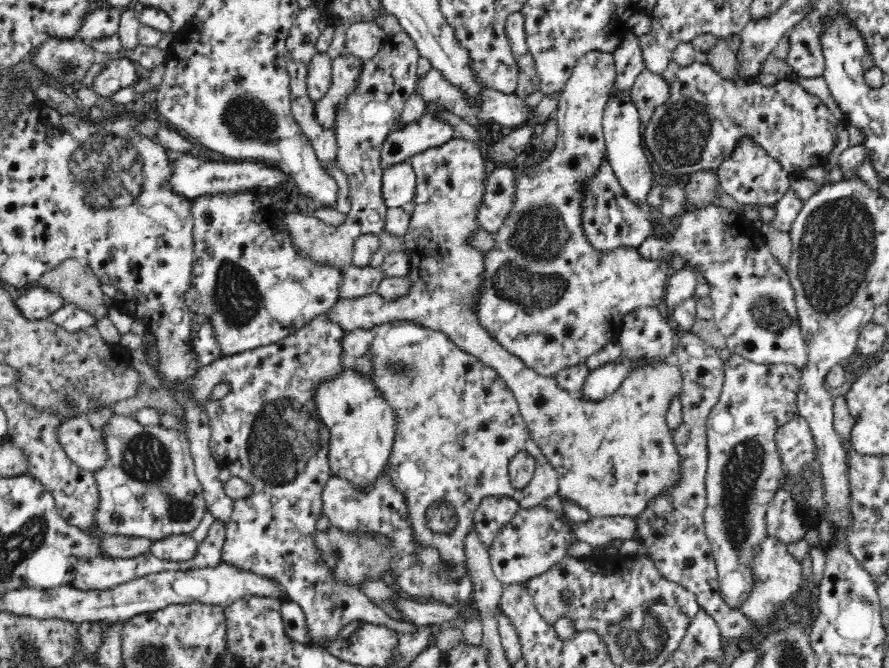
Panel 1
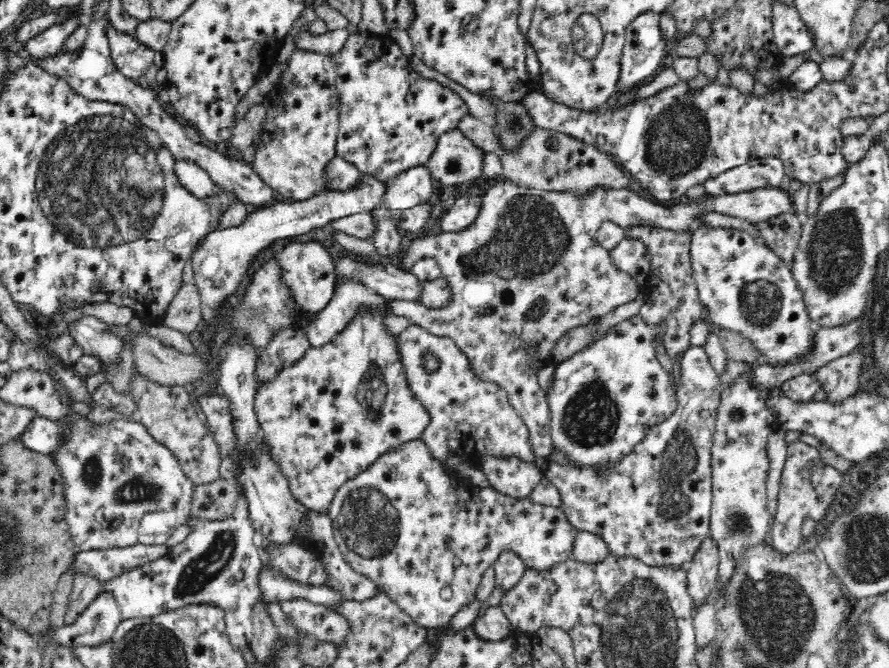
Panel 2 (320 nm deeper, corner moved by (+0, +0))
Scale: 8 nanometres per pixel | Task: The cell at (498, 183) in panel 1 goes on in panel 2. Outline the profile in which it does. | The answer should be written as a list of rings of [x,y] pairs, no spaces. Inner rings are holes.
[[[463,194],[439,216],[438,223],[442,232],[456,233],[466,230],[478,218],[480,208],[482,208],[482,196]]]

